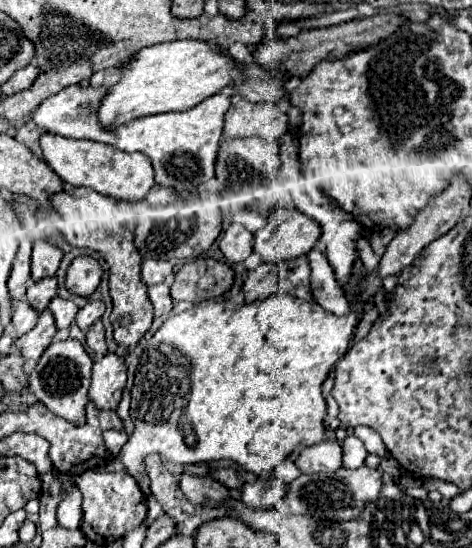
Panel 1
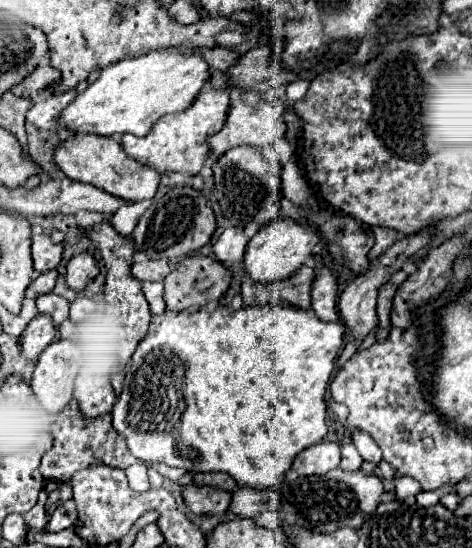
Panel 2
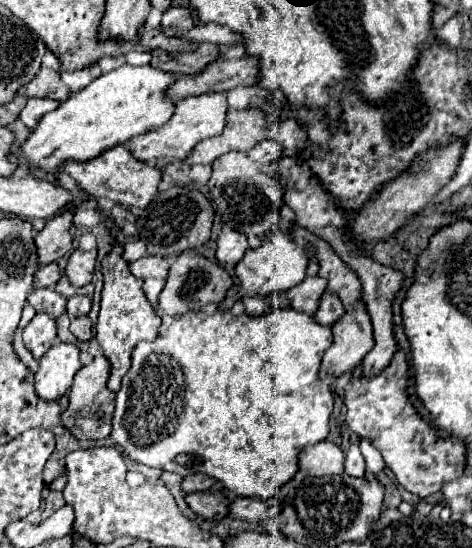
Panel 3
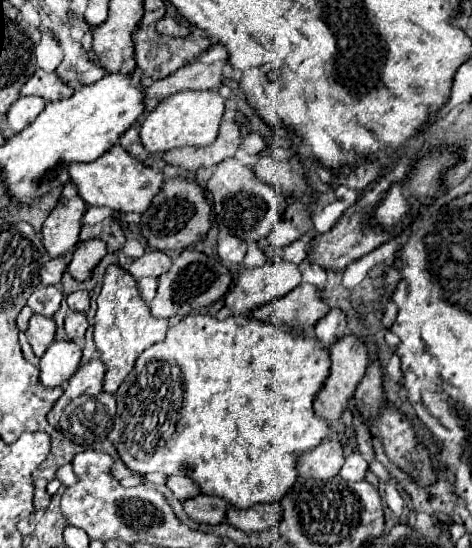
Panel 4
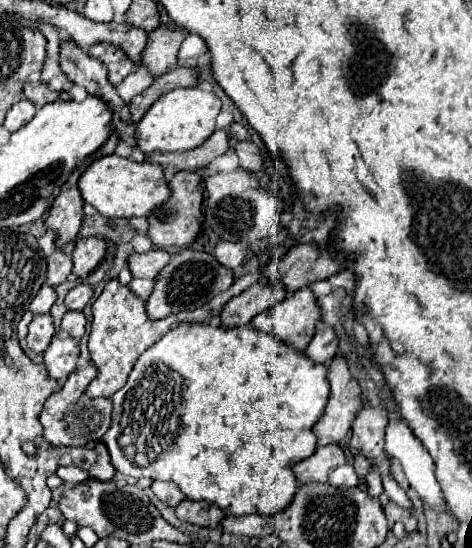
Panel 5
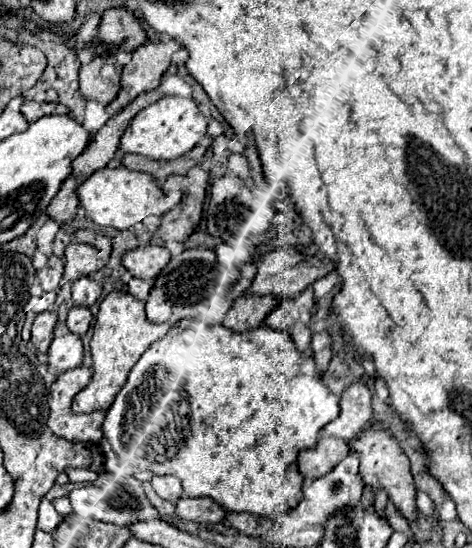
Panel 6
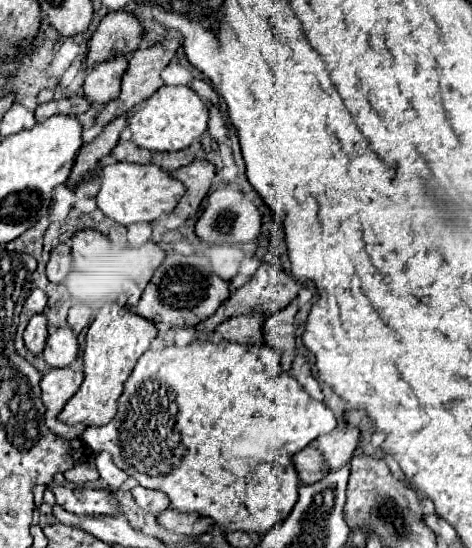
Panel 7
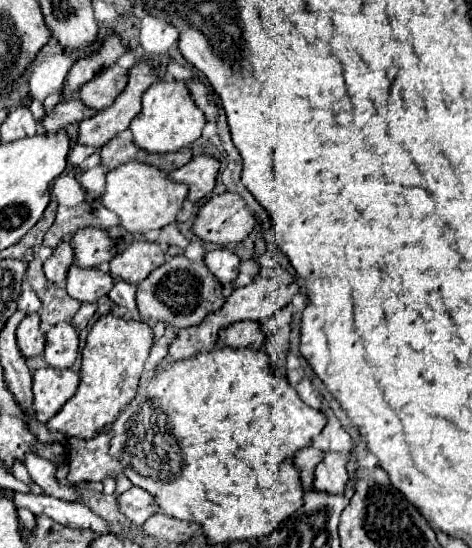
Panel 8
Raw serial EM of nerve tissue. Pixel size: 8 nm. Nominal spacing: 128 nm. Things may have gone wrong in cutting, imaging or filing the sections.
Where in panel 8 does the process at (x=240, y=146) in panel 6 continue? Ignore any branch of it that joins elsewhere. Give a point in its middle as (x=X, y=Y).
(x=203, y=99)

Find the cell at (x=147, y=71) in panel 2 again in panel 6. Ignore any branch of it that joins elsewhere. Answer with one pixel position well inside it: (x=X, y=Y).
(x=29, y=167)

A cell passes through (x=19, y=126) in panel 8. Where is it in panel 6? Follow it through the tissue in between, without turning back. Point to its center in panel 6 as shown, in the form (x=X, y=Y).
(x=10, y=123)

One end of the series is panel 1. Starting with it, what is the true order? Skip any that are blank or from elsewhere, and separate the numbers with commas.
1, 2, 3, 4, 5, 6, 7, 8

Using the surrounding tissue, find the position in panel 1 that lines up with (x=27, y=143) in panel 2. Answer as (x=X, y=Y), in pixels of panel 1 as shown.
(x=23, y=144)

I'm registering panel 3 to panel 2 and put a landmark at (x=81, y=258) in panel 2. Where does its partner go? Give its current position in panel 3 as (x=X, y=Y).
(x=81, y=258)

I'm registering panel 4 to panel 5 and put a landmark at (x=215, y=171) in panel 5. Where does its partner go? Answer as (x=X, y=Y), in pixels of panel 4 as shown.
(x=215, y=171)

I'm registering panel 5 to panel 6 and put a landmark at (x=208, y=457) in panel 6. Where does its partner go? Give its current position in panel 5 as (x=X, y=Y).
(x=200, y=465)

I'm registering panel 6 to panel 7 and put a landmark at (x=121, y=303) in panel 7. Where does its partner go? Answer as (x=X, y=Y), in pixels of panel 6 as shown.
(x=124, y=302)

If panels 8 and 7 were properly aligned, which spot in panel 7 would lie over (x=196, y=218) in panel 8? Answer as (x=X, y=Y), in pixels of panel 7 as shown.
(x=196, y=218)

